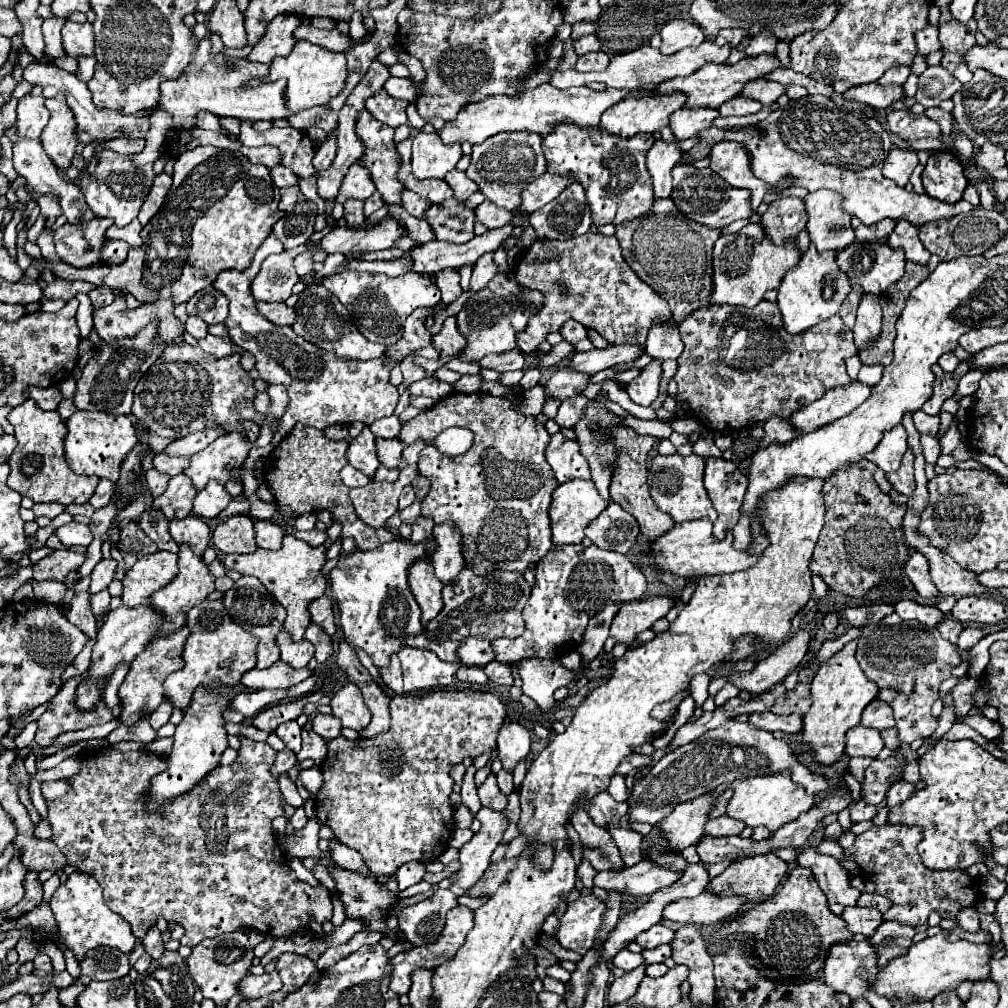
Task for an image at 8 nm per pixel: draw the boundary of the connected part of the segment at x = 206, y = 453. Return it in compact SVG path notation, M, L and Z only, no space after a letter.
M224 434L220 440L214 440L208 448L192 456L190 466L184 470L184 474L198 490L204 488L208 480L226 484L230 480L230 474L224 470L224 466L232 462L232 468L238 468L246 460L250 448L252 444L248 444L242 434Z

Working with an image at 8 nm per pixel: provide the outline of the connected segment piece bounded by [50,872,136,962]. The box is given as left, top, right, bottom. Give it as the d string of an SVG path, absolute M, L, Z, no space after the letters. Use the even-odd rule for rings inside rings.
M80 872L70 874L68 880L62 884L62 888L58 888L54 892L50 908L58 922L60 940L70 950L74 950L74 956L78 962L86 956L86 950L96 948L96 946L112 946L112 948L118 948L128 954L136 944L136 938L130 932L130 924L124 918L120 918L120 914L112 912L104 904L100 884L88 874L80 874Z

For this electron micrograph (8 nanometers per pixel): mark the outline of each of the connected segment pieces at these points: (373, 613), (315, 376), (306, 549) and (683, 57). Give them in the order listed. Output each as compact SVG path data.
M394 540L388 544L382 544L374 550L366 550L366 552L356 550L344 558L338 558L336 566L330 570L330 588L332 588L334 600L340 608L342 632L344 632L350 646L364 650L372 658L376 668L386 668L390 664L392 654L396 654L402 648L402 644L408 636L422 634L420 608L418 608L414 596L410 594L406 570L418 558L418 552L426 552L426 550L434 552L434 542L430 542L428 546L424 546L424 544L414 546L410 540Z
M271 233L258 248L250 268L246 268L244 272L224 270L212 282L216 290L228 296L229 314L224 324L228 326L230 338L238 346L254 354L256 370L260 372L262 380L266 380L268 384L284 384L288 388L290 402L278 424L278 432L272 437L271 445L278 446L282 438L294 428L296 422L324 430L326 426L332 426L336 422L350 424L358 420L364 424L372 424L378 418L394 414L400 395L396 386L388 382L392 364L386 366L384 356L366 362L336 358L332 352L324 352L322 348L304 342L298 334L294 334L290 326L276 326L268 322L256 310L256 302L250 294L250 284L258 274L262 260L283 250L282 242Z
M288 534L284 536L282 548L276 552L270 550L256 550L252 554L226 554L224 566L228 570L236 570L244 576L256 576L268 592L286 608L288 616L284 622L284 632L290 634L292 640L300 640L304 636L306 626L310 624L310 614L308 614L308 604L324 594L326 590L326 578L322 576L320 568L326 562L326 548L324 546L308 546L306 542L298 540L296 536Z
M706 40L706 42L702 42L700 46L690 46L690 48L684 48L684 50L676 52L676 54L664 56L664 54L660 54L660 52L658 52L656 48L652 48L652 46L640 46L638 50L612 56L608 70L604 70L604 72L590 72L590 74L584 74L584 72L578 72L578 70L556 72L556 74L550 78L550 84L554 84L556 88L570 88L570 86L584 86L584 84L588 84L588 82L606 82L606 84L612 86L612 88L636 90L636 88L646 86L646 84L660 84L662 80L668 80L668 78L690 76L692 72L696 72L696 68L700 68L700 66L704 66L704 64L708 64L708 62L722 64L722 62L726 62L726 58L728 58L728 54L730 54L730 48L732 48L732 44L716 46L712 40Z

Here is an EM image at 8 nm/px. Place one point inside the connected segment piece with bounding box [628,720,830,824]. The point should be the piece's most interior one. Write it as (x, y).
(710, 762)

